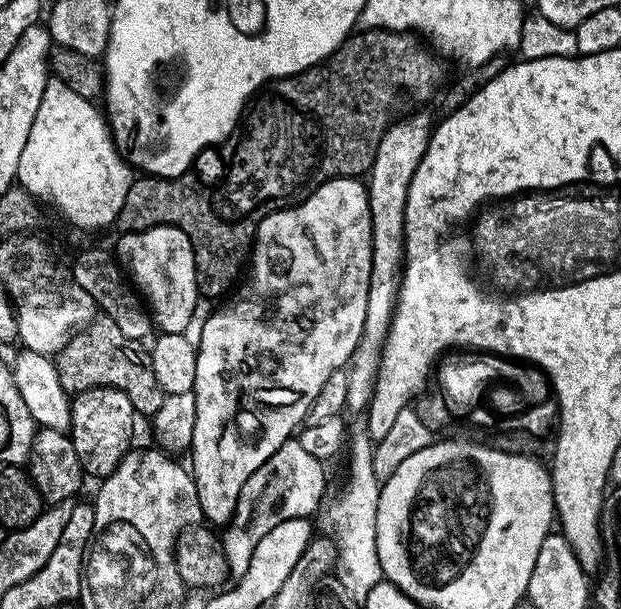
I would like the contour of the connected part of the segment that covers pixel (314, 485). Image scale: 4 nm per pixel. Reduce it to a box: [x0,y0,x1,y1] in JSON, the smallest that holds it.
[224,438,326,564]

